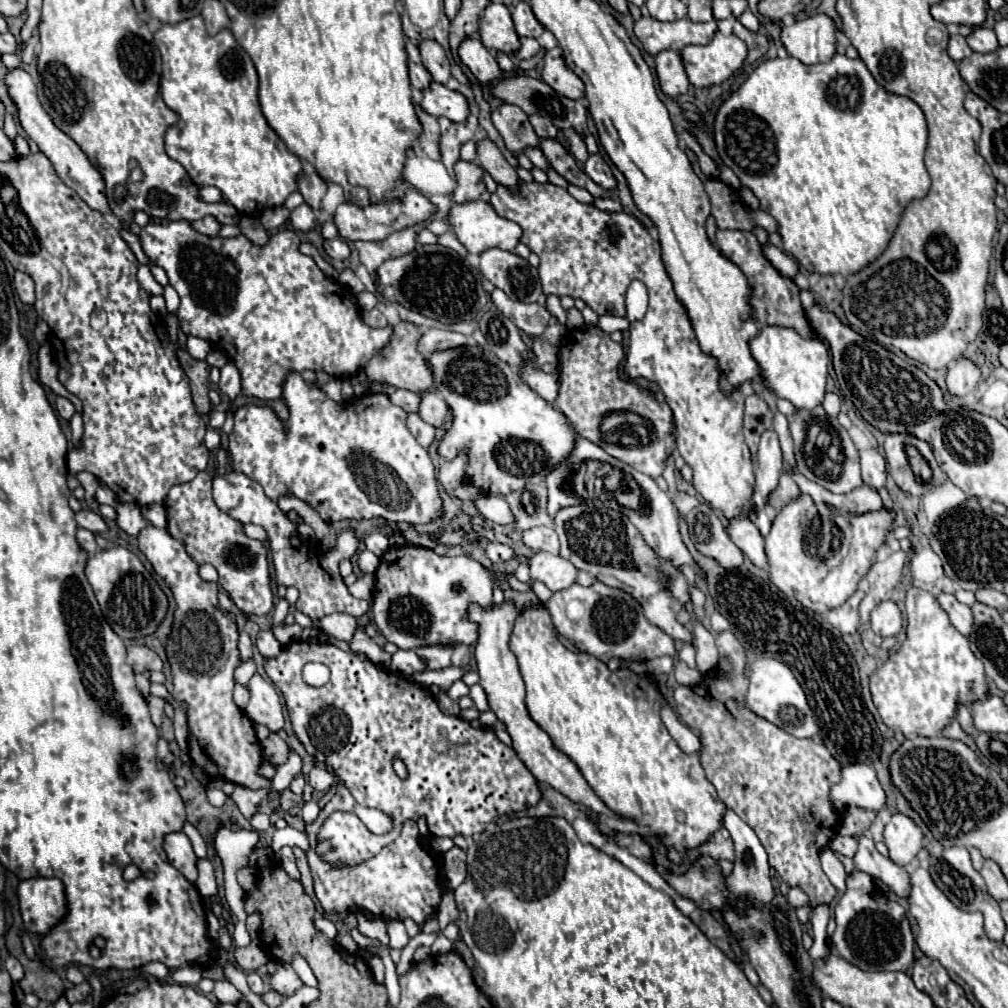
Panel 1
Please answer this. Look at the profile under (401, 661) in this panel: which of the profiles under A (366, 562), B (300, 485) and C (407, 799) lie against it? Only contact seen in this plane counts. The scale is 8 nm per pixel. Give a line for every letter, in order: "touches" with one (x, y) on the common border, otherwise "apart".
A: apart
B: apart
C: touches (398, 673)

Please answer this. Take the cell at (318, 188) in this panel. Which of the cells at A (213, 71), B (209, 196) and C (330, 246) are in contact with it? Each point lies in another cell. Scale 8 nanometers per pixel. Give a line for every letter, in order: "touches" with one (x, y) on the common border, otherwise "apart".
A: touches (296, 180)
B: apart
C: apart

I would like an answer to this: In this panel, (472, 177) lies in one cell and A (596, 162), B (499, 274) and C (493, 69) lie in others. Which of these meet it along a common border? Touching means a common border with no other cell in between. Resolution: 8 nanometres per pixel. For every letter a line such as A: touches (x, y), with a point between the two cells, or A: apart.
A: apart
B: apart
C: apart

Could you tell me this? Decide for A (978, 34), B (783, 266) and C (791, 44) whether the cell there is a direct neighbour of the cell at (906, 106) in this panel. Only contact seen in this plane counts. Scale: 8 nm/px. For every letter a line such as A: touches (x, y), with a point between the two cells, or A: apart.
A: apart
B: touches (792, 256)
C: touches (810, 64)

